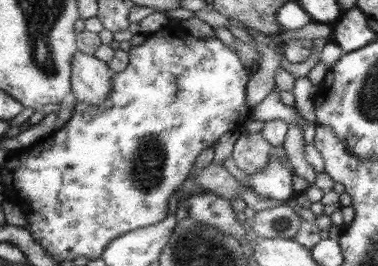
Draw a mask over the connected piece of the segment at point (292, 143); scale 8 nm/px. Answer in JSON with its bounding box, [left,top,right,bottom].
[282,124,315,183]

